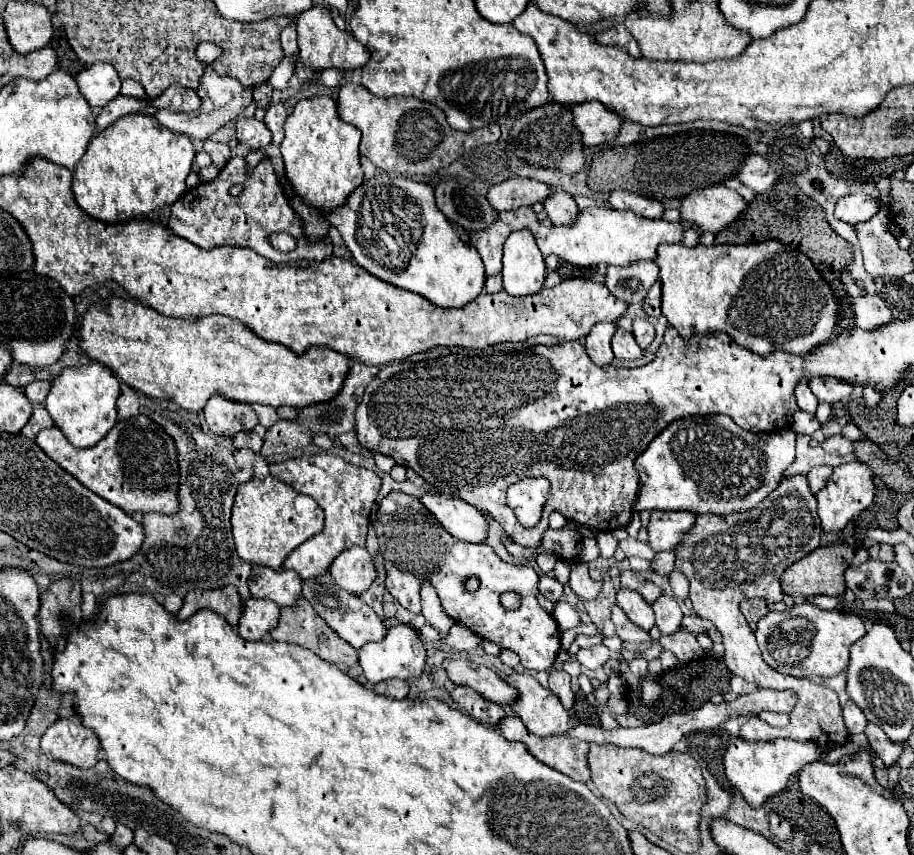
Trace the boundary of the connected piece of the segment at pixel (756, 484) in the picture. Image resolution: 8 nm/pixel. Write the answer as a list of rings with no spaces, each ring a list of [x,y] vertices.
[[[726,415],[678,419],[670,423],[634,461],[634,467],[640,475],[640,491],[634,511],[664,509],[690,511],[694,515],[730,515],[736,511],[750,511],[780,485],[780,479],[784,479],[784,471],[794,459],[794,441],[796,433],[792,429],[782,429],[776,433],[744,431]]]

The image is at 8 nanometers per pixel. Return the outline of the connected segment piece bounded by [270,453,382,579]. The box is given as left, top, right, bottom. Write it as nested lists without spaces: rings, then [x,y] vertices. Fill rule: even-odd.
[[[318,453],[300,459],[290,459],[284,463],[272,463],[270,475],[288,483],[298,493],[312,497],[324,509],[326,515],[324,531],[308,539],[308,543],[296,547],[296,551],[292,551],[288,559],[282,563],[282,569],[292,569],[302,579],[312,579],[316,575],[322,575],[330,567],[334,557],[338,557],[344,549],[350,549],[354,545],[364,547],[368,533],[368,519],[382,483],[382,479],[374,471],[354,467],[330,453]]]

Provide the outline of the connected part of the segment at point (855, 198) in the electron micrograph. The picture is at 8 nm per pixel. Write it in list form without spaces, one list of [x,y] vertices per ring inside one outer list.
[[[852,193],[836,203],[834,217],[844,223],[862,223],[878,213],[878,201],[868,193]]]

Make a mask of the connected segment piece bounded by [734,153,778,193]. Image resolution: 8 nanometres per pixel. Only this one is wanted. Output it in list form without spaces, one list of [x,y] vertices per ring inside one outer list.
[[[754,153],[748,155],[748,159],[744,159],[740,171],[734,177],[742,181],[746,187],[750,187],[754,193],[764,193],[778,181],[778,175],[770,171],[768,163]]]

